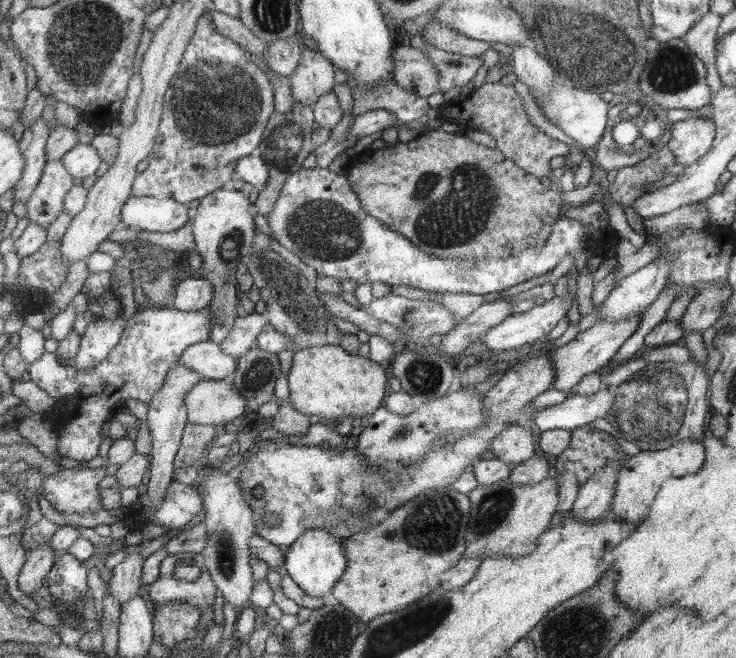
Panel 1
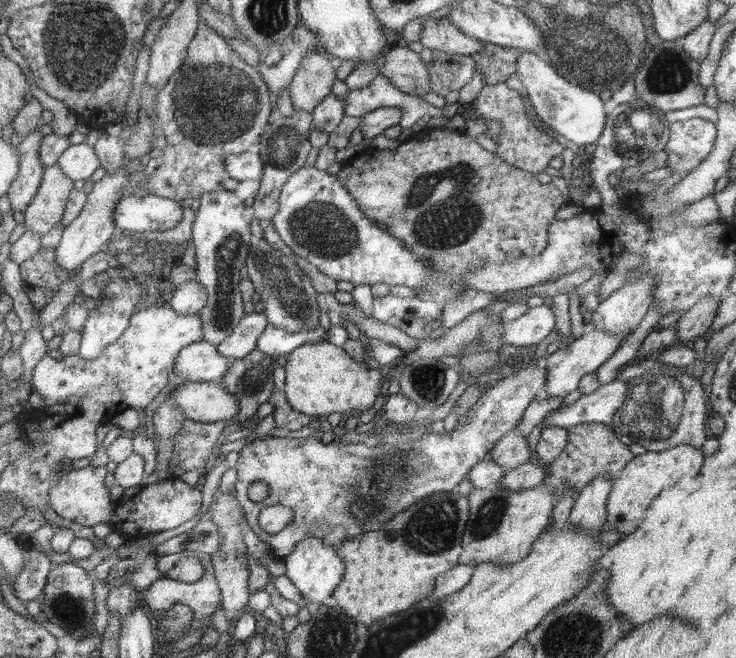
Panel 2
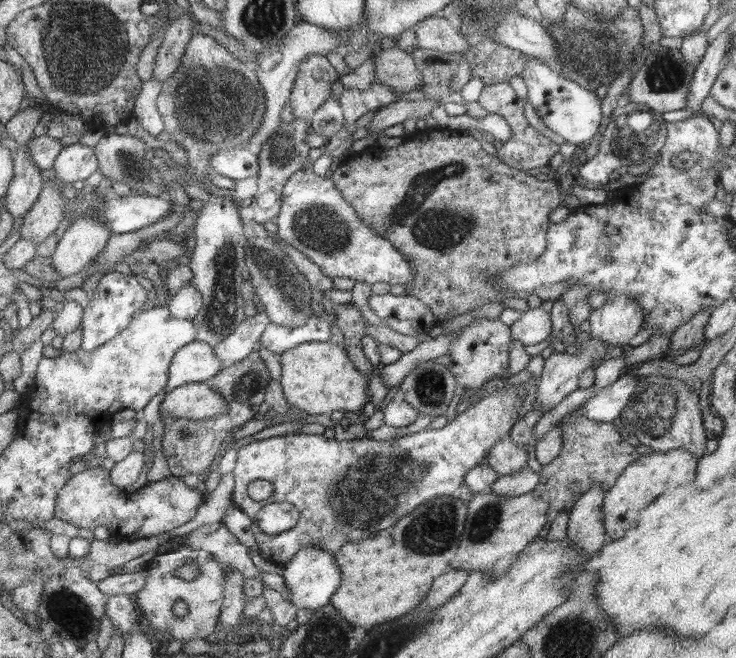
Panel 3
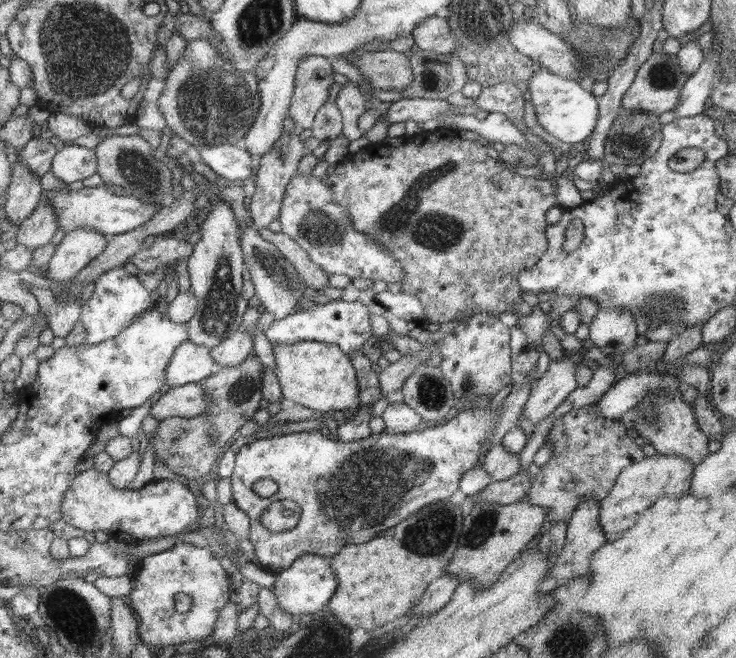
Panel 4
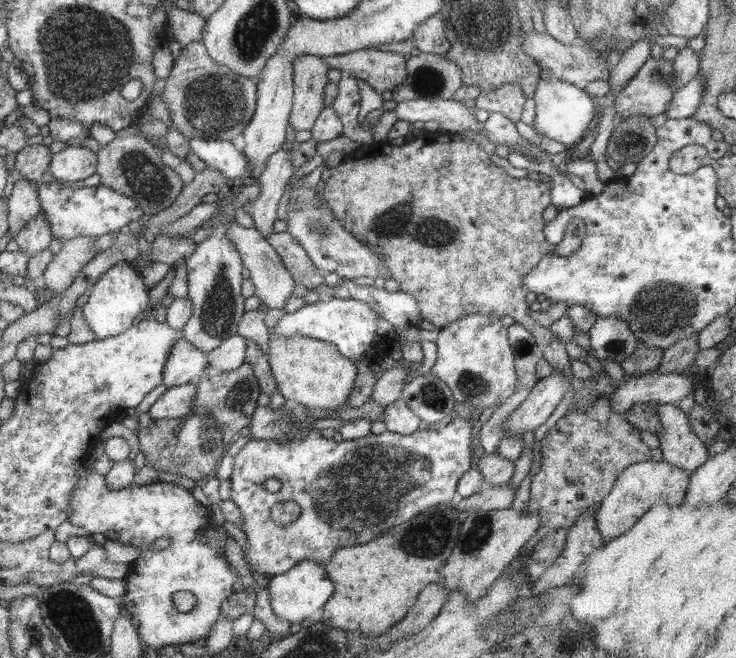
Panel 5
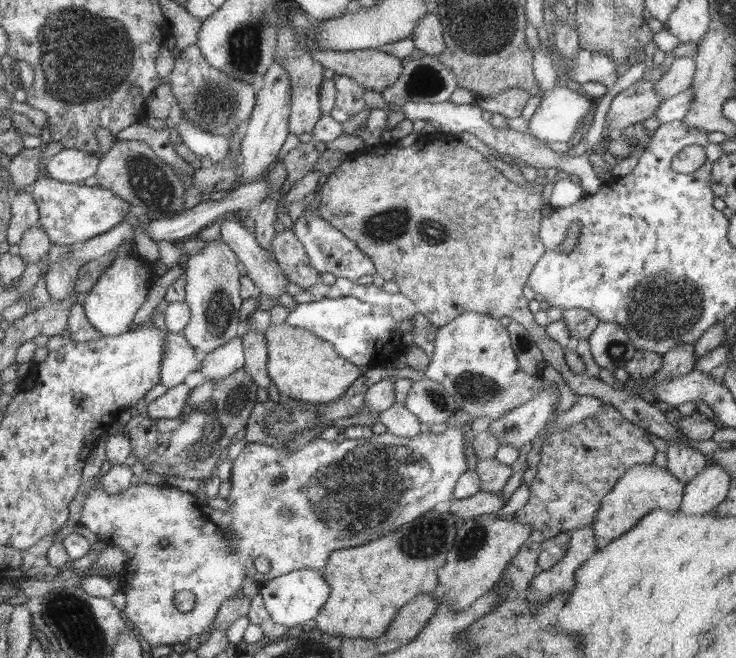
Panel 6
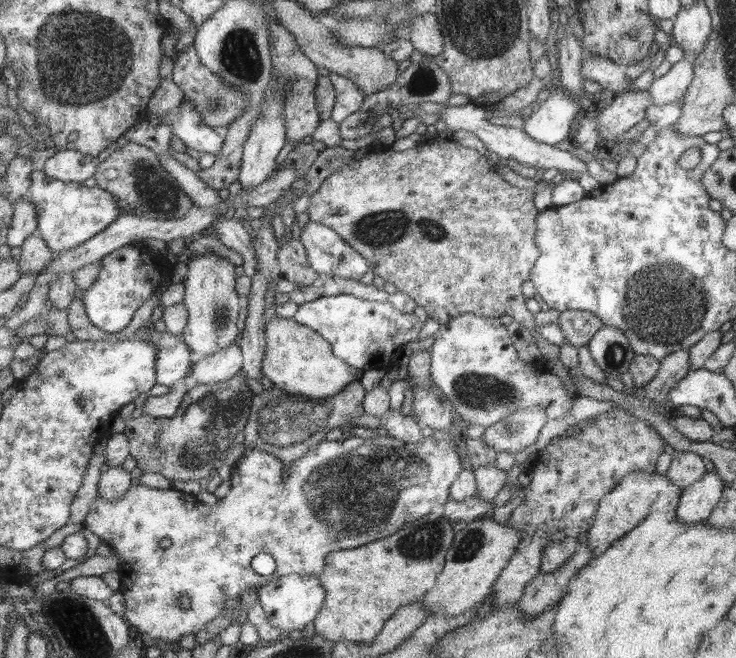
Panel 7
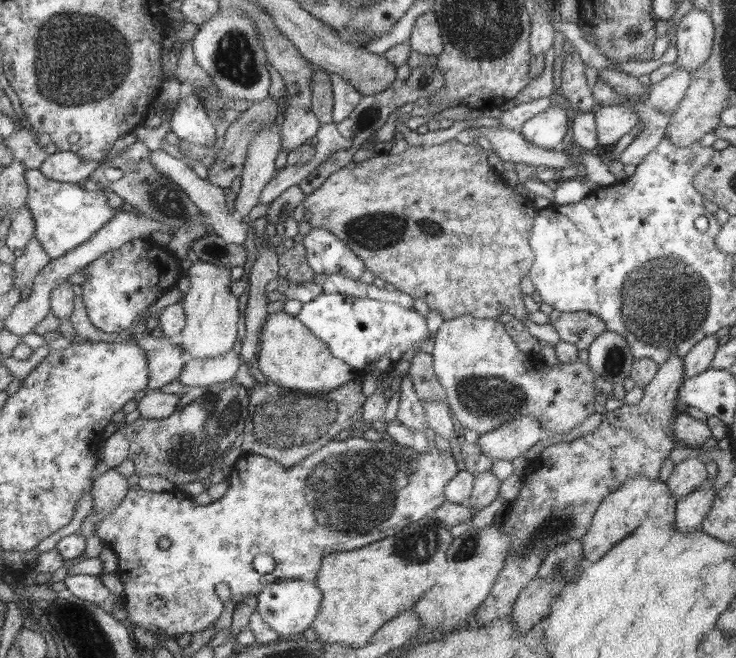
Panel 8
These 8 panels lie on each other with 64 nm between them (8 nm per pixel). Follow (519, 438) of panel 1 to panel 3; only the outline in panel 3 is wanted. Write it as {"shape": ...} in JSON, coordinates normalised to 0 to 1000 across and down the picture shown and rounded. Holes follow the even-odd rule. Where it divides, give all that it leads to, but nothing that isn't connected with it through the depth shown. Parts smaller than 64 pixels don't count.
{"shape":[[[688,661],[664,684],[660,705],[681,725],[701,717],[716,705],[716,699],[715,679],[705,678]]]}

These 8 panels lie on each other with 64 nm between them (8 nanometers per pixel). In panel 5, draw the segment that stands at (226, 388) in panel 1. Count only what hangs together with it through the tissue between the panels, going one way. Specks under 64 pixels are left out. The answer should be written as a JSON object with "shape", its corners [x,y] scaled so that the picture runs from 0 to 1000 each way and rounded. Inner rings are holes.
{"shape":[[[255,582],[227,593],[202,620],[204,634],[211,641],[217,637],[239,637],[261,626],[262,608],[268,602],[268,585]]]}

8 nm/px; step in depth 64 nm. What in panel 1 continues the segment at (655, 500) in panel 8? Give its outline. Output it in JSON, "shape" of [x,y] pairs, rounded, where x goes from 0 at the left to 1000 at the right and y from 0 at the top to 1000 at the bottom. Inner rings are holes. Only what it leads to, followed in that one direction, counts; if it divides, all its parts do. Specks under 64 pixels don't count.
{"shape":[[[933,666],[910,679],[894,685],[870,685],[856,691],[849,705],[841,711],[836,746],[832,755],[829,781],[840,790],[857,796],[870,796],[882,786],[887,763],[899,734],[914,726],[943,722],[957,704],[957,676],[952,669]]]}

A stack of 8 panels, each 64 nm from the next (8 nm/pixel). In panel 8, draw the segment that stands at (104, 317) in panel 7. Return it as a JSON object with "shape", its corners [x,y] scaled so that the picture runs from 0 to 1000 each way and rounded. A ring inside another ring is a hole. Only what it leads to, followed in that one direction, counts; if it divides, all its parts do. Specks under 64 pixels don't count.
{"shape":[[[204,362],[170,368],[126,395],[110,413],[120,426],[105,438],[117,464],[122,489],[147,508],[160,508],[177,498],[196,471],[234,436],[240,436],[249,422],[242,392]]]}

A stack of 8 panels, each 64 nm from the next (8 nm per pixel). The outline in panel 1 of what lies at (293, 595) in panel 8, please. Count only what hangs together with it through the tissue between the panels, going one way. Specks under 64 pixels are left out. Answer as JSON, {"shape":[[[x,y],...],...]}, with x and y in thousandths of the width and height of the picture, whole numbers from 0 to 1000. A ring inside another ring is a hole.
{"shape":[[[436,799],[418,805],[387,840],[386,860],[393,877],[418,906],[443,906],[469,872],[473,857],[467,837],[469,818],[458,818],[455,805],[442,805]]]}

